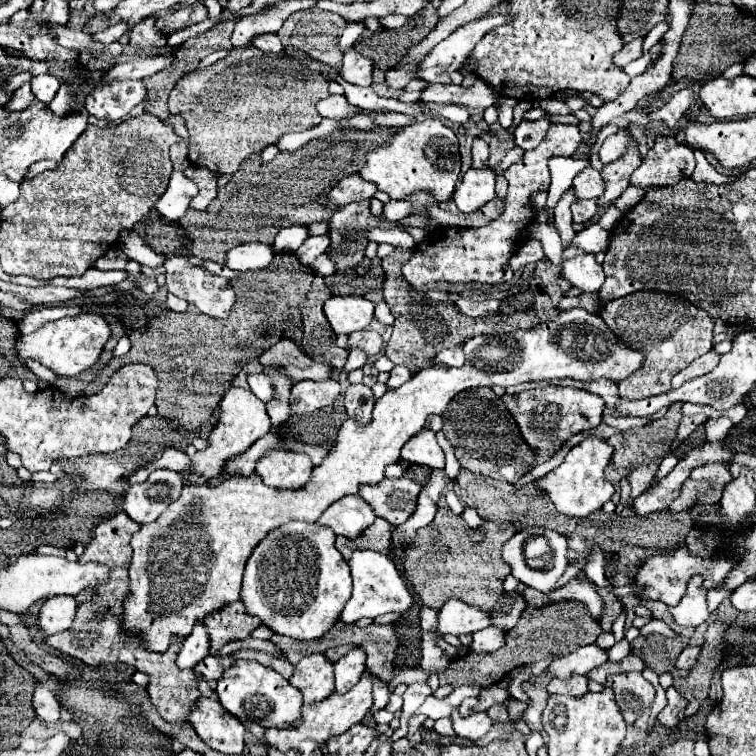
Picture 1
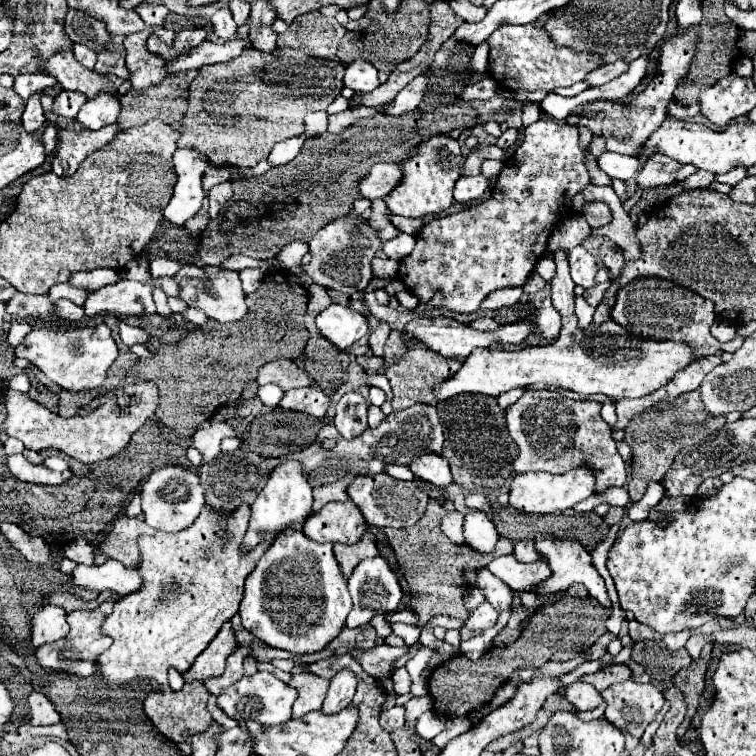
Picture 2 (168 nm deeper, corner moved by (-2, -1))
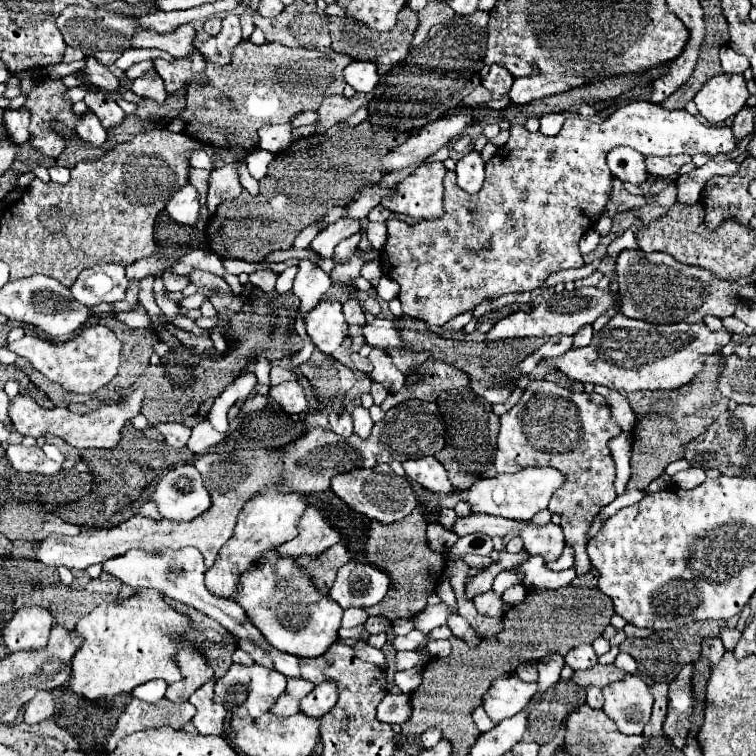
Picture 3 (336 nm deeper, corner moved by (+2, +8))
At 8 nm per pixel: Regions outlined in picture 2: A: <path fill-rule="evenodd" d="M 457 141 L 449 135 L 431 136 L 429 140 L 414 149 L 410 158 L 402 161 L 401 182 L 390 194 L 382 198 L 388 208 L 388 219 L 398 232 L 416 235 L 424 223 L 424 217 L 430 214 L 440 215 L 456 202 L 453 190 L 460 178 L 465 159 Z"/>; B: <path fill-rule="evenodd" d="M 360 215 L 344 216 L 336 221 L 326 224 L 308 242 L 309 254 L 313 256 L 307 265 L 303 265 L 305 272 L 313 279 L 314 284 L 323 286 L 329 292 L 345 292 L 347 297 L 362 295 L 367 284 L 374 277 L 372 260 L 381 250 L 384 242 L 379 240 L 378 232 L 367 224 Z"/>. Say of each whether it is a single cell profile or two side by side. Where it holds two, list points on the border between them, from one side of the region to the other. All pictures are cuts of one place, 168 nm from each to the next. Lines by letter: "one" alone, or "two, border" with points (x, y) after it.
A: two, border (389, 215), (398, 214), (422, 218)
B: one

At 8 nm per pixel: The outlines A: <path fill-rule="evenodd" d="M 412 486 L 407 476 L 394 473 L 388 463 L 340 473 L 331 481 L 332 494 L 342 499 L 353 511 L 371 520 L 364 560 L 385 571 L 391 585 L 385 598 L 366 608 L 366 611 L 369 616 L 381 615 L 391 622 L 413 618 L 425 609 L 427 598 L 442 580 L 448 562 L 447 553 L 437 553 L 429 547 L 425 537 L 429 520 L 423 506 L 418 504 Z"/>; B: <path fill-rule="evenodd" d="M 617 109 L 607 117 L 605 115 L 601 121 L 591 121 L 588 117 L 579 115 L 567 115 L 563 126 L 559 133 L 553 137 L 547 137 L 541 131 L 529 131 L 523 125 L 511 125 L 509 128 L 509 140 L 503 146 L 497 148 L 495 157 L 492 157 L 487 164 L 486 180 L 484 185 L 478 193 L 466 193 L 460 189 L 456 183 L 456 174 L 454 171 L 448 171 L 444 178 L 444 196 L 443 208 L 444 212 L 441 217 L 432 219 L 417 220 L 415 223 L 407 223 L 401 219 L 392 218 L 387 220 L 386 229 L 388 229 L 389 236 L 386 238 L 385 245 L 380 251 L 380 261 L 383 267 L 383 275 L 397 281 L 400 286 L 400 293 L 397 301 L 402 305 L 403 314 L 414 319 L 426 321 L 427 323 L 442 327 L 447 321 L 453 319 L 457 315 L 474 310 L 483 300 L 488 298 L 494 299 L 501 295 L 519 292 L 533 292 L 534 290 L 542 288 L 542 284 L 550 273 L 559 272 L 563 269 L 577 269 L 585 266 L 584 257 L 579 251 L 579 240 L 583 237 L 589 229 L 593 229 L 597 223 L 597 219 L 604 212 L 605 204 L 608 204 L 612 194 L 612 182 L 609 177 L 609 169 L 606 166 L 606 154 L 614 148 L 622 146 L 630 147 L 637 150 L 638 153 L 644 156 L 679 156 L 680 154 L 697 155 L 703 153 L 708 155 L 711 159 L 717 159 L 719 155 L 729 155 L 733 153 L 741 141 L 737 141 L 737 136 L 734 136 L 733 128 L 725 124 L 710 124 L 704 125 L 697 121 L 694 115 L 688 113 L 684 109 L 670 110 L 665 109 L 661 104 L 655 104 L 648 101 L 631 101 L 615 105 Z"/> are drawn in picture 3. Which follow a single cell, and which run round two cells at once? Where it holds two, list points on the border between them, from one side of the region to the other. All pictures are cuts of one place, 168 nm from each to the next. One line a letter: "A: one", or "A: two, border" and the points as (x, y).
A: two, border (418, 504), (409, 514), (395, 522), (383, 523), (376, 519), (371, 520)
B: one

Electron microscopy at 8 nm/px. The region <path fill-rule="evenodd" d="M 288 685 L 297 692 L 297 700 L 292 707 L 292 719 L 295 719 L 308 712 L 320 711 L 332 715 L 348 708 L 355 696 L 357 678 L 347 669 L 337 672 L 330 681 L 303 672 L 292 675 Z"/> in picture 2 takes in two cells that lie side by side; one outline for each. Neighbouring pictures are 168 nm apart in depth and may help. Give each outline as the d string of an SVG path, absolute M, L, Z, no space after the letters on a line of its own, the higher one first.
M341 670L337 672L329 683L327 695L323 701L321 713L338 714L341 710L348 708L351 699L355 696L357 678L351 670Z
M309 672L292 675L288 685L297 692L297 700L292 707L292 719L301 718L308 712L321 711L329 683L329 680Z

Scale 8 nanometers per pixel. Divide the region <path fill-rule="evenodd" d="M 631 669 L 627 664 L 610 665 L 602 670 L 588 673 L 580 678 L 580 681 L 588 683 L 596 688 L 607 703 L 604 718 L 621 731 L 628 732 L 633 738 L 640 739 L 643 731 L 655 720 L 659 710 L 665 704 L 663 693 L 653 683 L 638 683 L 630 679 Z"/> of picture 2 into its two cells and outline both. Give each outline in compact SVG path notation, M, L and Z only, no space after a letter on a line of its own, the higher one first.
M627 664L610 665L602 670L594 671L594 673L583 675L583 677L580 678L580 681L588 683L601 693L609 688L609 686L630 679L631 673L632 671Z
M631 679L609 686L600 694L607 703L604 718L614 727L638 739L655 720L666 701L653 683L639 684Z

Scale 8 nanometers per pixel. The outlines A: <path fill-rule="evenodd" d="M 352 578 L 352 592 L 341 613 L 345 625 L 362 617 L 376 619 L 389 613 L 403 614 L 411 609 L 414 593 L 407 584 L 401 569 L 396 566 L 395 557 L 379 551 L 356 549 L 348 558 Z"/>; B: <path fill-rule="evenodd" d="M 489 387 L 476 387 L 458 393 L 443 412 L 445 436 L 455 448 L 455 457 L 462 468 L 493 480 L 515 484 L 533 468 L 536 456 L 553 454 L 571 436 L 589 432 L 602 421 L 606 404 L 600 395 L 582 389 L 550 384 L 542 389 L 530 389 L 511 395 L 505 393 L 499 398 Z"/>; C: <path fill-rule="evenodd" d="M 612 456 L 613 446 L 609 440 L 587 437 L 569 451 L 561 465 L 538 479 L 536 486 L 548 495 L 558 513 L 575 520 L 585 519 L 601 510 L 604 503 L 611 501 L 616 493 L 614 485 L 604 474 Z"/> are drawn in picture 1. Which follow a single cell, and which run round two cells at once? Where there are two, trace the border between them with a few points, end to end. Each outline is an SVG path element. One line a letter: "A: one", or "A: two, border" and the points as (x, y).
A: one
B: two, border (501, 398), (502, 403), (514, 419), (524, 440), (536, 455)
C: one

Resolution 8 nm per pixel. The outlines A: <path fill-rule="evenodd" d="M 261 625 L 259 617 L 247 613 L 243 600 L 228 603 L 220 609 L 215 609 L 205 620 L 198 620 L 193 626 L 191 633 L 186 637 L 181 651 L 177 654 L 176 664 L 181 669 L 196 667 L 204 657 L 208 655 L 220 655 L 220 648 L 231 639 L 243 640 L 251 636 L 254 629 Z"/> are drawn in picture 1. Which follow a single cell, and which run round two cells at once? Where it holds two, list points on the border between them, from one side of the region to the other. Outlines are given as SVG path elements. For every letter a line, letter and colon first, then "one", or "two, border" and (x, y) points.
A: two, border (204, 620), (203, 622), (208, 633), (210, 653)

